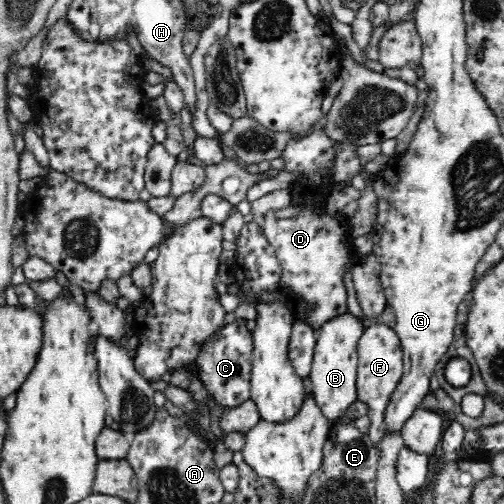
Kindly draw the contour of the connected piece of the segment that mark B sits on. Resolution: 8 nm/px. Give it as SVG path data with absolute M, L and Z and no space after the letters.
M346 312L344 316L336 318L322 326L316 334L316 346L312 360L312 370L308 375L312 381L314 400L327 418L330 431L338 422L346 421L346 410L358 400L358 361L357 342L364 332L362 319Z

